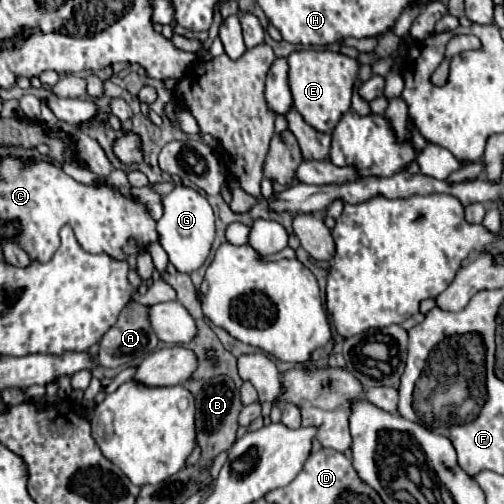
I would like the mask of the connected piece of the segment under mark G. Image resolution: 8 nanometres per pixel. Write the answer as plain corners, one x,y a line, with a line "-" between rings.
175,186
175,190
163,198
163,208
165,208
165,214
157,222
159,244
167,252
169,264
173,264
177,272
191,274
191,272
199,270
209,256
211,244
215,238
213,210
199,192
195,192
193,188
187,188
187,186

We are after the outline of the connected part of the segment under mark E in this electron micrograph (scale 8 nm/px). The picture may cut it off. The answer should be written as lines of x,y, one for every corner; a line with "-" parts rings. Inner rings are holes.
299,50
293,52
289,58
289,88
293,94
293,106
299,110
303,120
315,130
329,134
343,112
351,108
351,94
357,80
359,64
357,60
343,56
339,52
317,52
317,50

